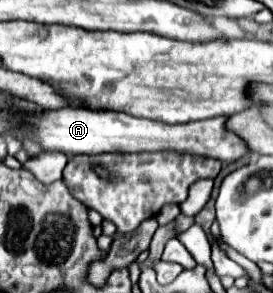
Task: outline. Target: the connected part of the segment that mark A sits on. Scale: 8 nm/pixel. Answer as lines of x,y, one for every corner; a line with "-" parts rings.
65,106
59,110
49,110
41,118
23,118
23,122
33,122
41,126
41,142
47,150
65,150
69,154
143,154
143,152
177,152
195,154
205,158
215,158
221,162
237,162
249,154
247,142
227,128
227,116
217,116
187,124
165,124
143,118
133,118
121,112
107,110
85,110

